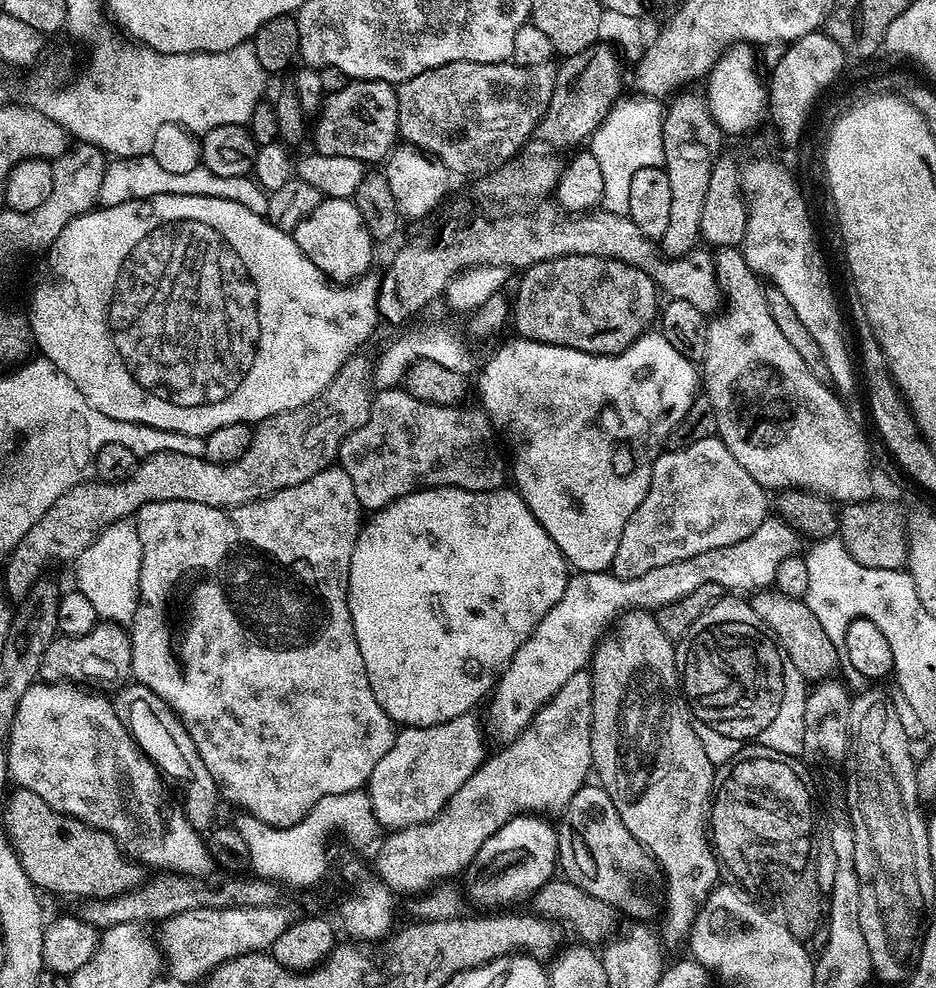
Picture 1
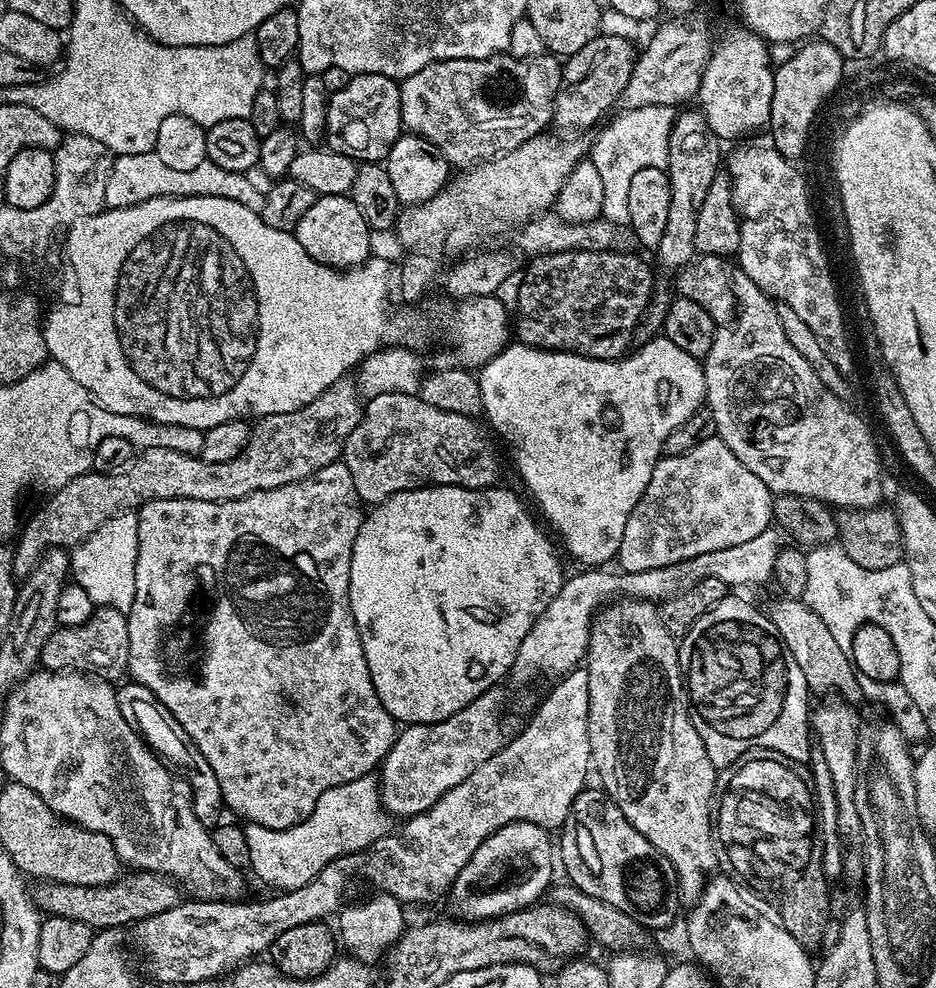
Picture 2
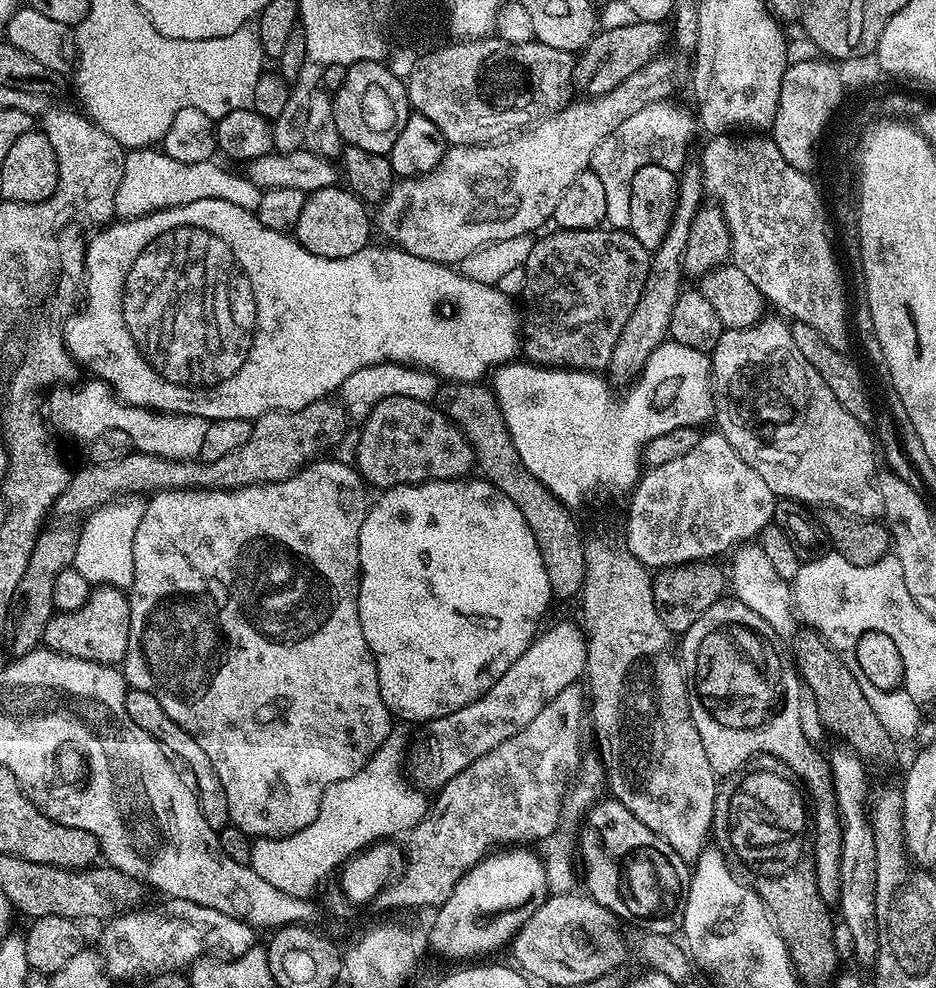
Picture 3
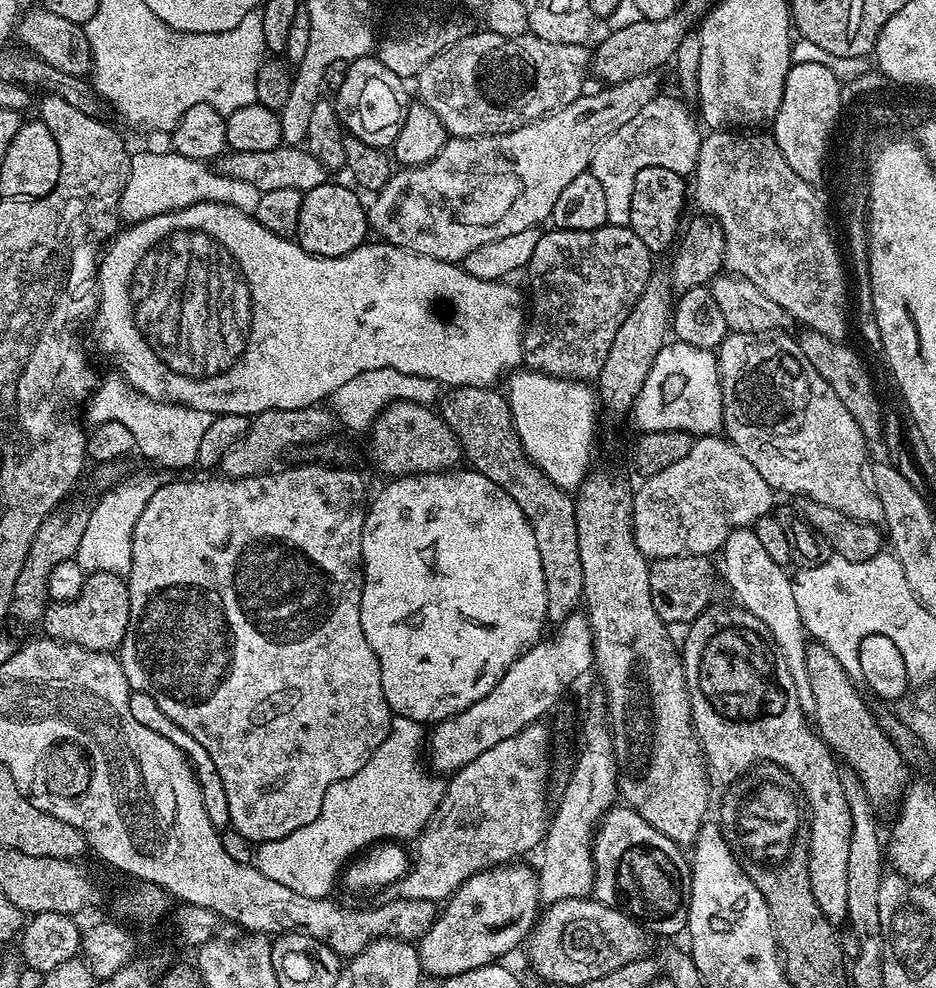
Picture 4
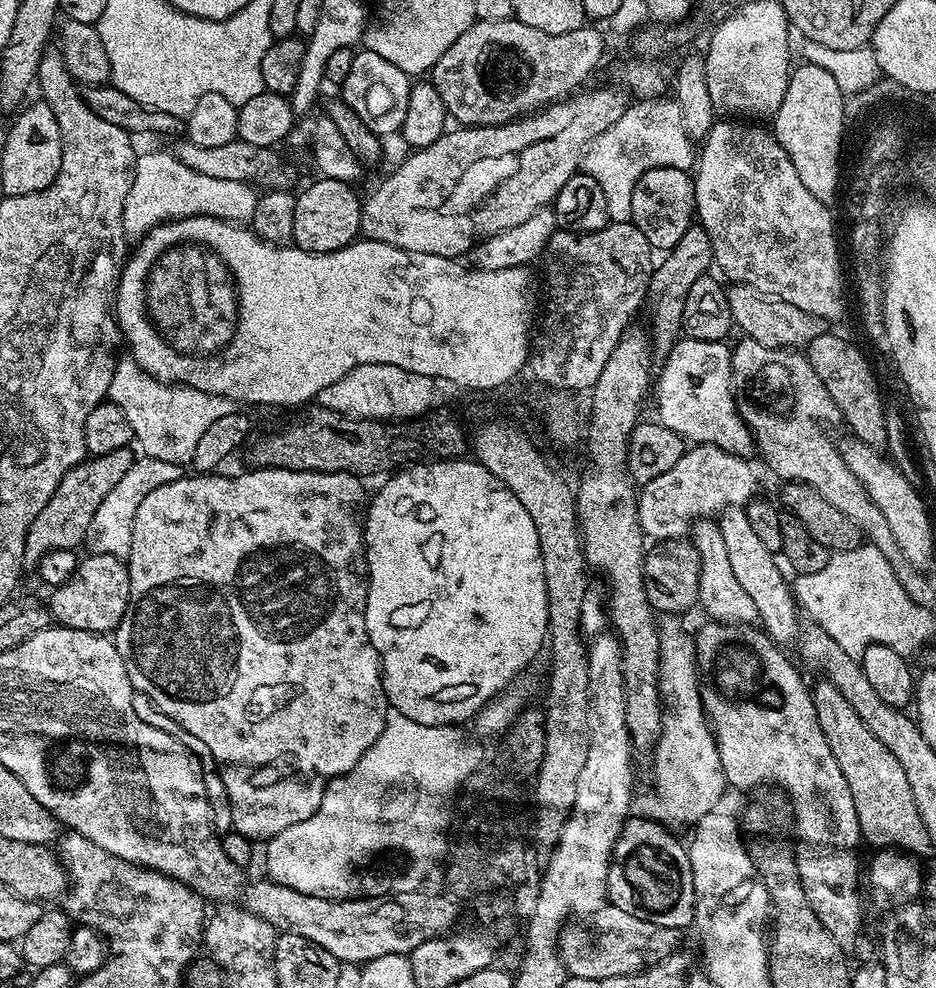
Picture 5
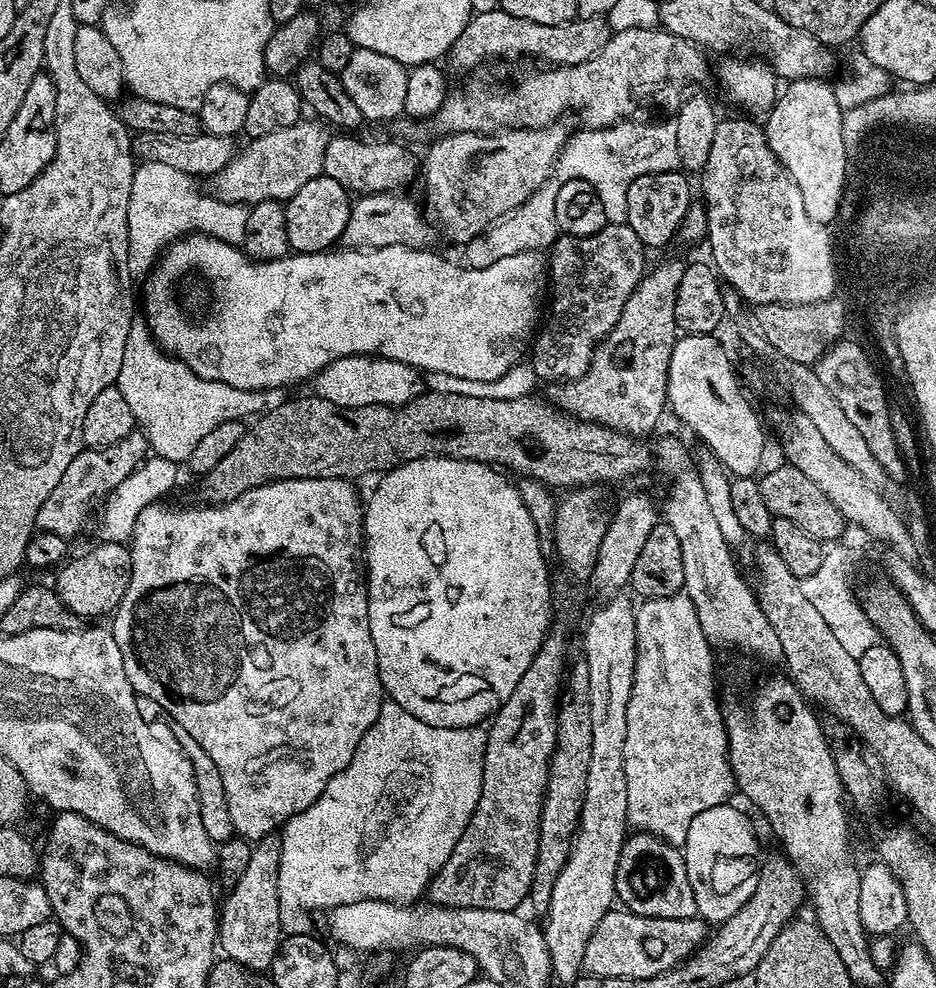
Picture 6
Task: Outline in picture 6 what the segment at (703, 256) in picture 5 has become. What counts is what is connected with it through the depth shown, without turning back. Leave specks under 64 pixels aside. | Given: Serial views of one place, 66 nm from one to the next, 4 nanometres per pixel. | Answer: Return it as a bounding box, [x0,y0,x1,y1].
[554,260,685,438]

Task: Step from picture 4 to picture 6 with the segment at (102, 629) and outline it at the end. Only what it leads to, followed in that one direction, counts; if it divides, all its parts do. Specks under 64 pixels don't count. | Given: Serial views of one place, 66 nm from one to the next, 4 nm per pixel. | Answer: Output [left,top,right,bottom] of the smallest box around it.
[54,542,131,617]

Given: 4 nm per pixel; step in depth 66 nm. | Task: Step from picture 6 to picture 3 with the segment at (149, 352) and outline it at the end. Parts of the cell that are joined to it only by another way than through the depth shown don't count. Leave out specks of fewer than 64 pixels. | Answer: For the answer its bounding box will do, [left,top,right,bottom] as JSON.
[48,378,209,460]

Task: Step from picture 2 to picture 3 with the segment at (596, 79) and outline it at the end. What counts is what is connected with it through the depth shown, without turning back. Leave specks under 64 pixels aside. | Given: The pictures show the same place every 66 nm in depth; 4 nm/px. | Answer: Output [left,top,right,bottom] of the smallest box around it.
[572,23,664,97]

